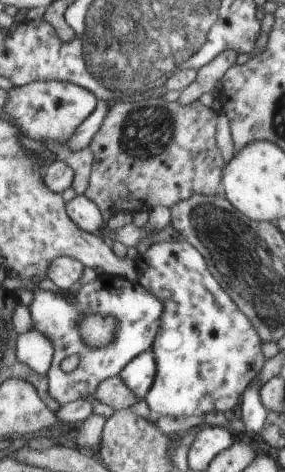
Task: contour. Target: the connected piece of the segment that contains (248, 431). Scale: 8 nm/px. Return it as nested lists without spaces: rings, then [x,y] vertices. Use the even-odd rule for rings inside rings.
[[[255,377],[255,380],[251,381],[249,387],[243,392],[242,404],[237,414],[245,423],[245,435],[253,440],[261,433],[268,414],[260,400],[261,387],[263,383],[259,383],[259,379]]]

